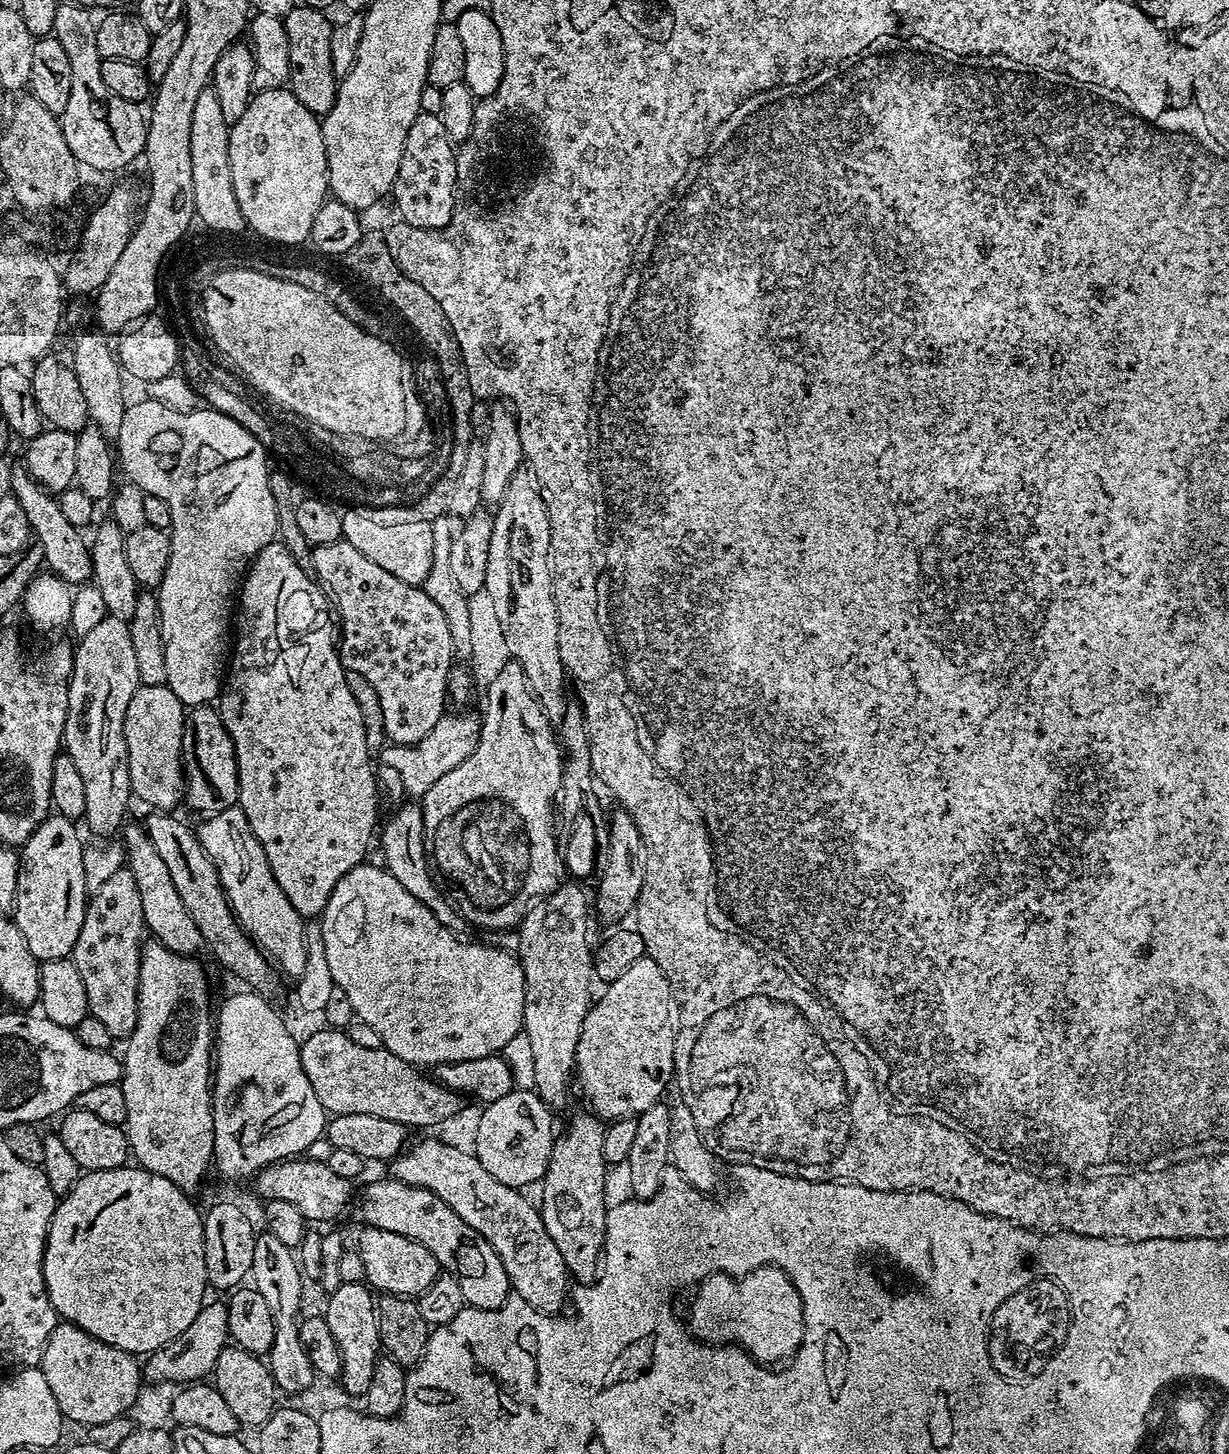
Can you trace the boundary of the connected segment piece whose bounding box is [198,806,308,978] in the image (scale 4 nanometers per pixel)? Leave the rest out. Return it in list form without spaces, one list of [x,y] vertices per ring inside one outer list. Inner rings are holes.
[[[237,806],[213,812],[201,820],[204,821],[198,827],[200,845],[218,870],[220,884],[228,896],[236,921],[278,968],[280,963],[281,973],[284,971],[288,976],[299,978],[306,970],[308,957],[306,920],[298,914],[298,910],[294,910],[294,906],[290,906],[286,894],[282,892],[258,838],[254,838],[254,830],[250,830],[250,822],[246,822],[246,814],[242,814]]]

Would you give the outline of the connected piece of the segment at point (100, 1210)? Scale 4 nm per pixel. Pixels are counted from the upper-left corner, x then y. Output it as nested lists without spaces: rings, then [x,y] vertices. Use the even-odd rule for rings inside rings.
[[[125,1166],[114,1170],[98,1170],[84,1172],[76,1185],[63,1193],[56,1205],[56,1213],[48,1227],[48,1241],[44,1247],[44,1285],[48,1291],[50,1302],[54,1306],[57,1317],[61,1321],[86,1330],[94,1338],[106,1342],[110,1346],[118,1346],[118,1350],[126,1350],[133,1354],[151,1354],[165,1348],[174,1338],[178,1338],[198,1318],[201,1308],[206,1303],[204,1288],[209,1287],[206,1274],[206,1258],[204,1257],[204,1221],[201,1209],[191,1204],[189,1193],[183,1192],[170,1178],[162,1178],[158,1174],[148,1172],[139,1166]]]

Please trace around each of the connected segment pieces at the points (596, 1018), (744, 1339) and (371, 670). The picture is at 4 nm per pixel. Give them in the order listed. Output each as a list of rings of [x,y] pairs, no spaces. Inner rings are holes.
[[[643,958],[633,965],[630,965],[626,970],[626,974],[622,974],[617,981],[607,985],[603,989],[604,997],[597,999],[593,1003],[592,1007],[588,1009],[586,1018],[584,1019],[584,1025],[580,1031],[580,1037],[578,1038],[578,1046],[576,1047],[576,1066],[574,1069],[575,1075],[578,1077],[578,1084],[584,1087],[584,1092],[588,1095],[588,1100],[591,1111],[595,1115],[599,1116],[601,1120],[605,1122],[611,1122],[614,1120],[623,1120],[625,1118],[636,1118],[641,1112],[650,1109],[650,1106],[654,1106],[657,1101],[664,1095],[664,1087],[672,1080],[672,1071],[677,1071],[678,1068],[678,1048],[676,1052],[676,1040],[678,1041],[678,1029],[680,1027],[680,1013],[682,1011],[681,1005],[676,1002],[676,993],[672,990],[672,983],[664,976],[663,970],[654,963],[650,958]]]
[[[755,1268],[739,1278],[714,1272],[700,1281],[695,1292],[690,1331],[697,1340],[714,1345],[734,1344],[765,1366],[780,1366],[791,1360],[804,1341],[802,1298],[780,1268]]]
[[[341,538],[326,546],[315,546],[311,552],[311,571],[338,613],[338,647],[345,669],[362,674],[362,678],[368,679],[370,686],[374,686],[382,706],[384,733],[393,745],[415,746],[421,743],[426,734],[438,726],[446,714],[444,703],[450,700],[448,677],[454,671],[454,645],[446,614],[438,610],[438,602],[428,597],[423,587],[402,582],[402,578],[394,578],[390,570],[382,570],[382,566],[370,562],[366,554],[354,550],[348,540]]]

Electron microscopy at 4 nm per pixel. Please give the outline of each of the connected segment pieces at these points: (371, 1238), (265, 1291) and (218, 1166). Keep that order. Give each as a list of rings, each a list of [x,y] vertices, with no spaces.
[[[367,1226],[361,1229],[360,1237],[354,1244],[354,1251],[362,1254],[364,1280],[377,1293],[385,1296],[419,1298],[435,1282],[437,1276],[441,1275],[440,1264],[434,1258],[434,1254],[426,1250],[426,1246],[402,1234],[390,1234],[390,1230]]]
[[[264,1230],[259,1233],[254,1242],[254,1262],[250,1273],[251,1283],[258,1294],[266,1298],[270,1305],[270,1314],[274,1314],[274,1342],[272,1349],[266,1354],[268,1369],[277,1389],[284,1392],[300,1392],[308,1388],[314,1381],[314,1373],[310,1366],[308,1350],[300,1337],[300,1299],[304,1296],[306,1281],[300,1275],[300,1266],[293,1249],[282,1246],[274,1234]]]
[[[243,990],[228,996],[224,1005],[219,1005],[214,1016],[214,1083],[212,1086],[212,1113],[214,1114],[214,1157],[215,1171],[220,1171],[228,1180],[244,1180],[255,1177],[256,1173],[267,1168],[269,1164],[278,1164],[282,1160],[290,1160],[307,1153],[314,1141],[321,1139],[326,1132],[326,1113],[322,1102],[318,1102],[318,1094],[314,1094],[314,1086],[310,1086],[310,1078],[306,1078],[306,1070],[302,1070],[300,1044],[292,1037],[290,1029],[284,1025],[284,1020],[263,1000],[256,990]]]

